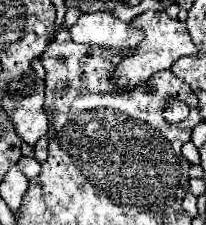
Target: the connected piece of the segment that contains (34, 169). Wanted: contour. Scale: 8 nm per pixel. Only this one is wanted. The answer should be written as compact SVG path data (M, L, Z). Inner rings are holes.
M20 157L20 161L16 163L20 167L20 171L28 177L28 179L34 179L40 175L40 163L34 159L34 157Z

